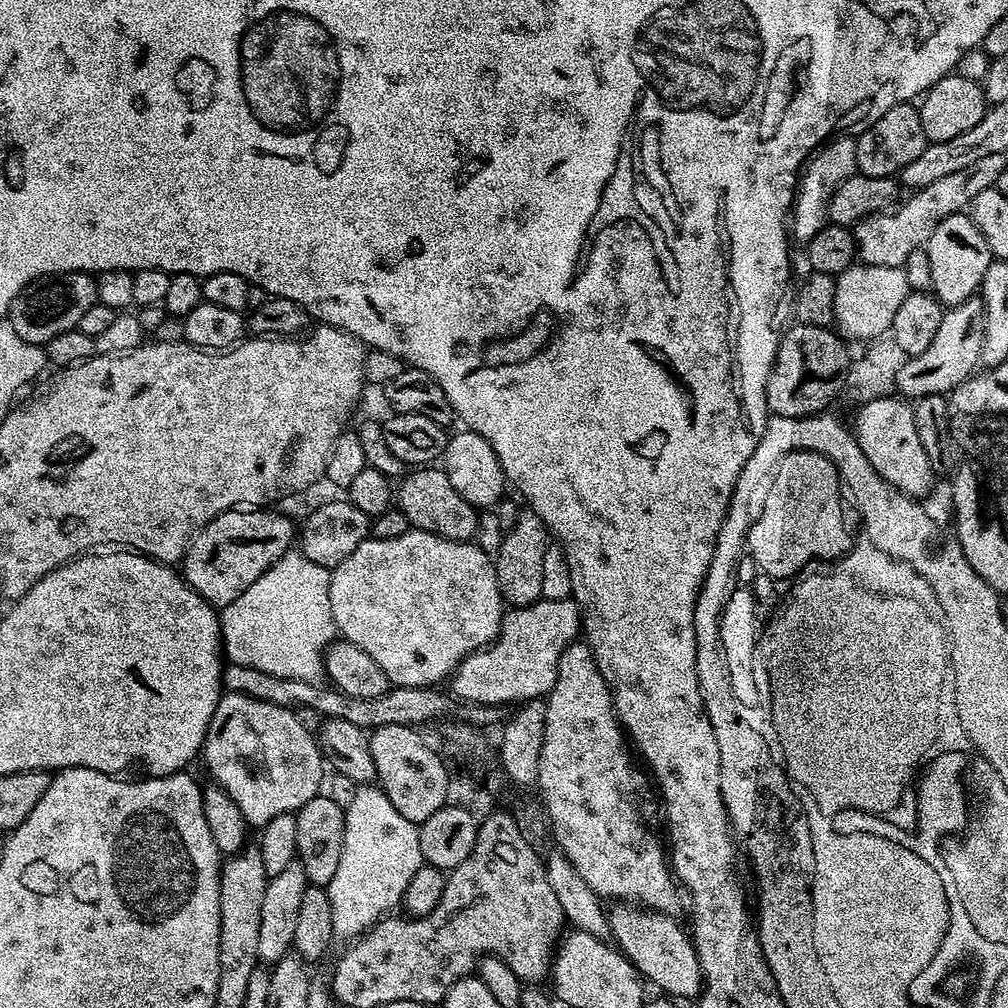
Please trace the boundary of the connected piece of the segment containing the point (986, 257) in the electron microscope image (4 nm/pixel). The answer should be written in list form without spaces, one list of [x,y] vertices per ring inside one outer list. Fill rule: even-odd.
[[[964,212],[950,214],[950,218],[942,218],[942,222],[936,224],[926,251],[930,258],[931,295],[945,306],[973,299],[979,293],[982,278],[986,278],[986,270],[994,259],[990,246],[986,246],[986,238],[982,238],[978,226],[974,226],[971,215]]]

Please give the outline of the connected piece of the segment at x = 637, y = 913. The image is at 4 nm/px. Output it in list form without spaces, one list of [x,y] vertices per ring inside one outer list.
[[[616,902],[611,907],[607,909],[608,925],[615,947],[624,953],[624,957],[635,966],[641,977],[651,987],[653,984],[654,987],[661,988],[665,997],[681,996],[684,1000],[690,999],[689,1001],[699,997],[704,987],[704,975],[685,925],[680,925],[675,920],[675,915],[654,912],[651,908],[640,907],[639,904]]]

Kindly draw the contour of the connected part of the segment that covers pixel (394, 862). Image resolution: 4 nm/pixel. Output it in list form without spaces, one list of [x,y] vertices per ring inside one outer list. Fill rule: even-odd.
[[[375,783],[362,784],[357,787],[354,794],[354,802],[350,802],[350,806],[344,809],[344,841],[342,842],[342,858],[338,862],[338,870],[334,873],[334,878],[330,878],[327,884],[328,897],[332,906],[332,913],[334,914],[334,937],[337,941],[344,940],[343,942],[351,942],[357,936],[364,935],[369,928],[374,927],[381,918],[393,911],[392,908],[395,904],[399,905],[404,897],[404,892],[411,884],[411,879],[418,870],[425,865],[422,858],[422,845],[418,843],[418,834],[420,829],[414,822],[410,822],[410,818],[402,818],[402,814],[398,814],[398,810],[394,810],[394,806],[390,802],[390,798],[386,798],[386,794]]]

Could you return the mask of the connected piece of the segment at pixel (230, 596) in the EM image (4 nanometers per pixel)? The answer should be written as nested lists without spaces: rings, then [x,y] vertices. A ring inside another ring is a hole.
[[[233,510],[218,514],[193,536],[184,550],[182,575],[205,602],[223,610],[246,586],[254,586],[260,575],[294,544],[294,524],[288,516],[272,510]]]

